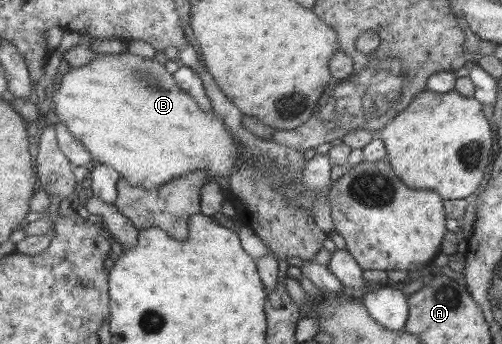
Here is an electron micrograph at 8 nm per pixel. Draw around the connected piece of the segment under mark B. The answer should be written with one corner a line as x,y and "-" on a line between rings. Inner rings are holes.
128,51
97,54
82,67
70,67
56,85
51,92
50,106
54,107
58,121
64,123
72,137
88,151
91,165
112,167
120,179
133,187
156,189
188,171
202,171
206,181
218,183
221,179
228,180
236,163
240,163
238,143
232,140
220,117
200,110
194,99
176,85
164,65
153,58
142,58

